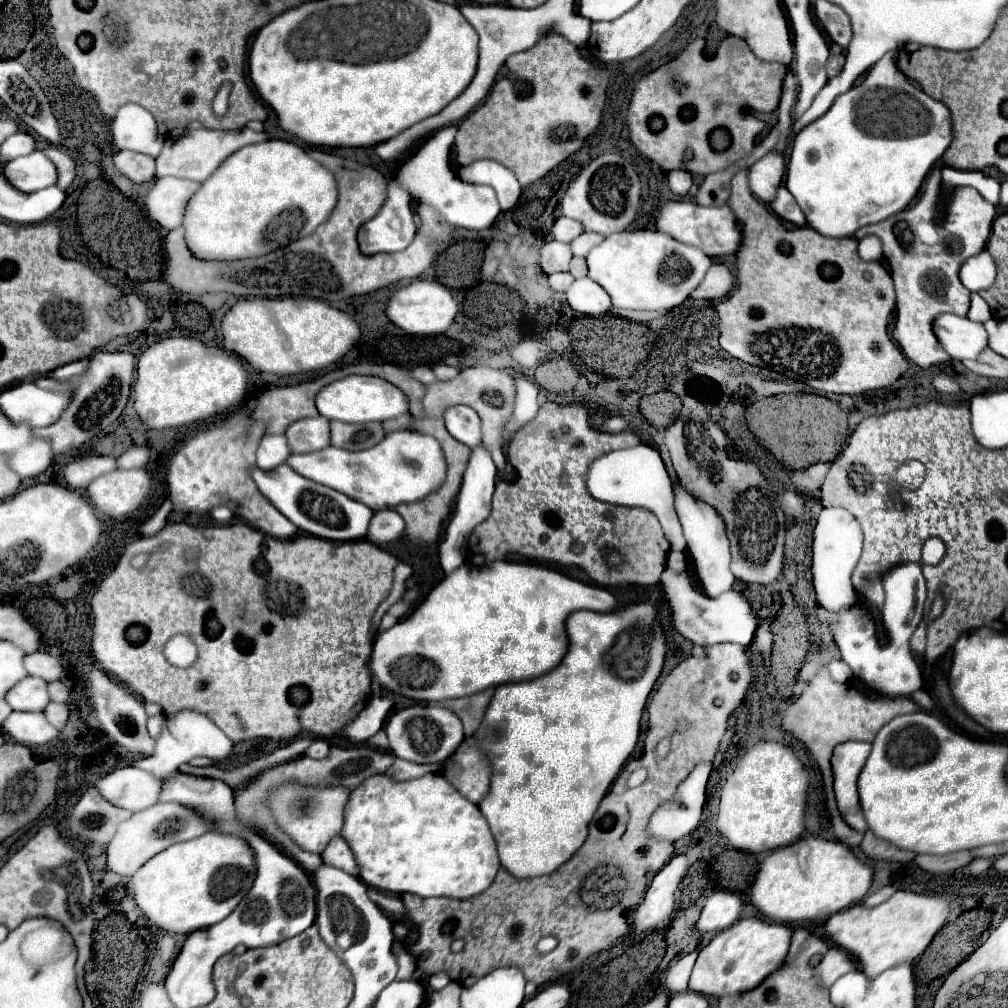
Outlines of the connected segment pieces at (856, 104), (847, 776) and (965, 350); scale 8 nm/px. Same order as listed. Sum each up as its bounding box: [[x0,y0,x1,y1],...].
[[785,51,953,237],[831,741,871,831],[933,313,987,361]]

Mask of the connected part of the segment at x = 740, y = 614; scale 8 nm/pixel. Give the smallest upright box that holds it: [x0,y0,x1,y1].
[661,569,759,647]

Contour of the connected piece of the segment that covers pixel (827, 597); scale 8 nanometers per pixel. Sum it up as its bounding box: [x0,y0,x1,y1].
[813,507,863,611]

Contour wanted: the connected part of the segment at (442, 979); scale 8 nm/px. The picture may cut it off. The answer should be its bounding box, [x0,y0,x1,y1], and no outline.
[427,971,449,989]

